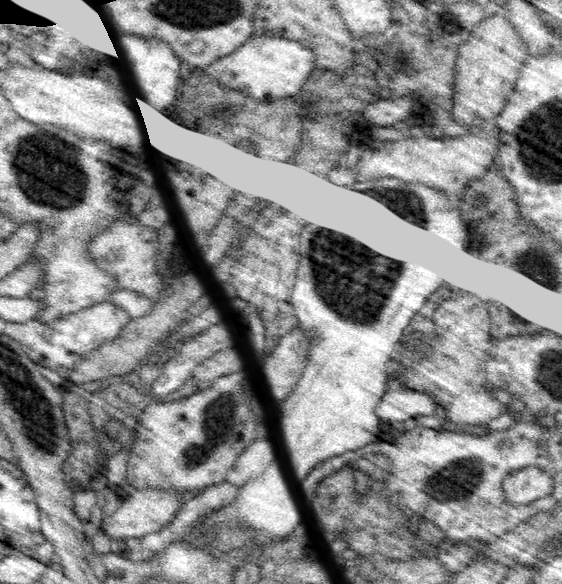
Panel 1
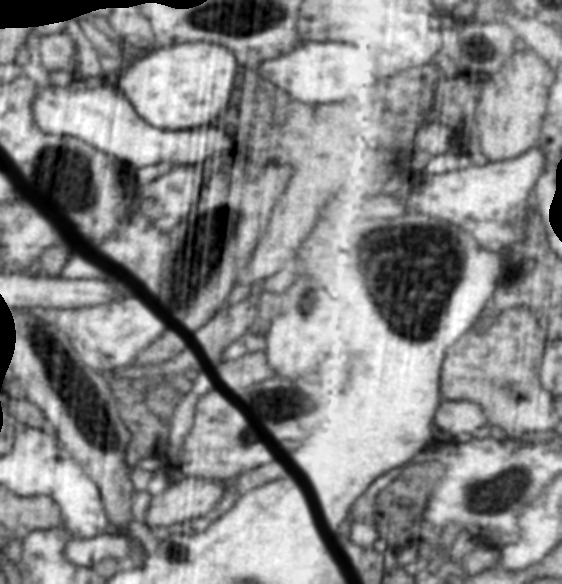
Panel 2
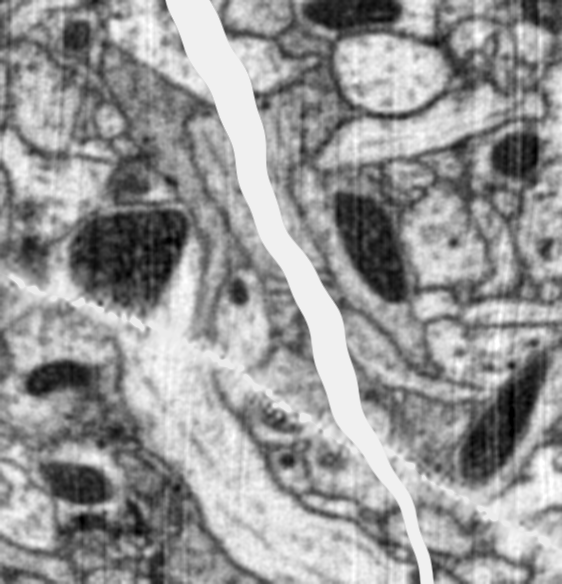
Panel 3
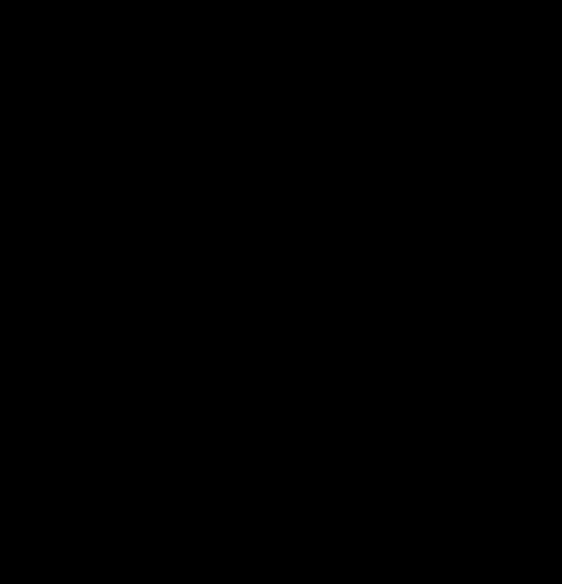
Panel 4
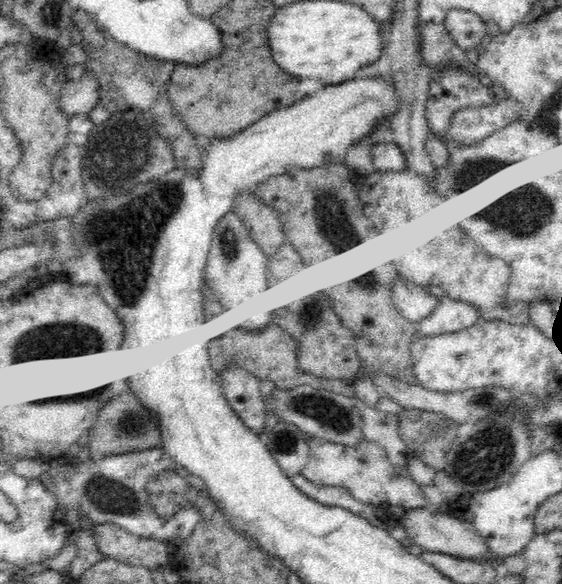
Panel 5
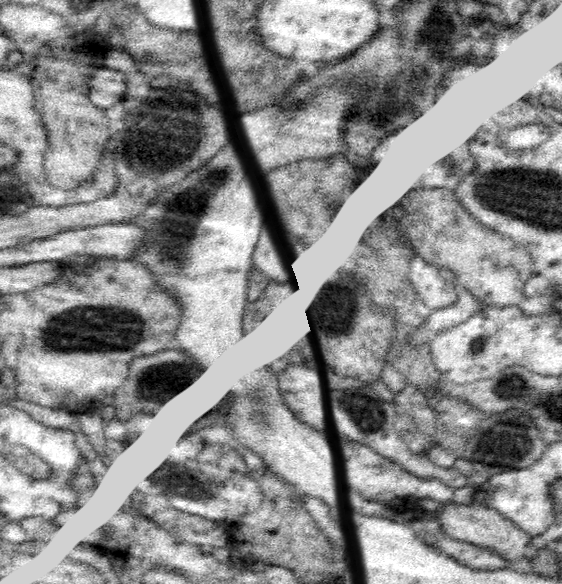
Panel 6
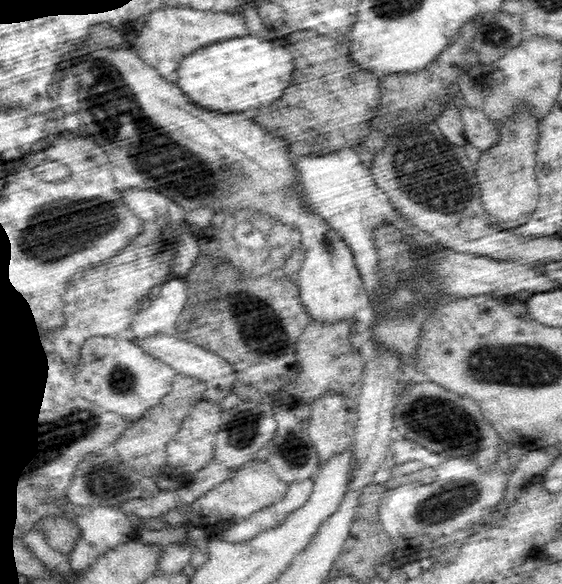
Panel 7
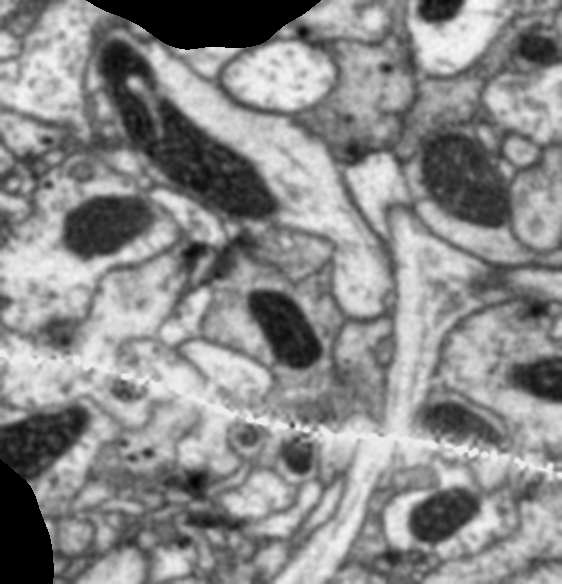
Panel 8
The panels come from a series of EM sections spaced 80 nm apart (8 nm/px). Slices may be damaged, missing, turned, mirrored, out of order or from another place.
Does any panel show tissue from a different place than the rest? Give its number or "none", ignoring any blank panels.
none

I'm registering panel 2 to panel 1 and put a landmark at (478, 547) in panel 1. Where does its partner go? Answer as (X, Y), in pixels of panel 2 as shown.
(536, 551)

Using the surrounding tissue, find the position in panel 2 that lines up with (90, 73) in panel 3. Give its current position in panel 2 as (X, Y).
(462, 88)

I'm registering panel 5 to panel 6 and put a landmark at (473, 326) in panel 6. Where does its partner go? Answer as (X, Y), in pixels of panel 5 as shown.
(455, 341)

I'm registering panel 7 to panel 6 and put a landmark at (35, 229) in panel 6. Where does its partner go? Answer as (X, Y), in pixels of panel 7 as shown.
(556, 258)

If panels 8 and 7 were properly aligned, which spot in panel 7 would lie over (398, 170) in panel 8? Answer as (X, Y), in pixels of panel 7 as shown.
(364, 163)

